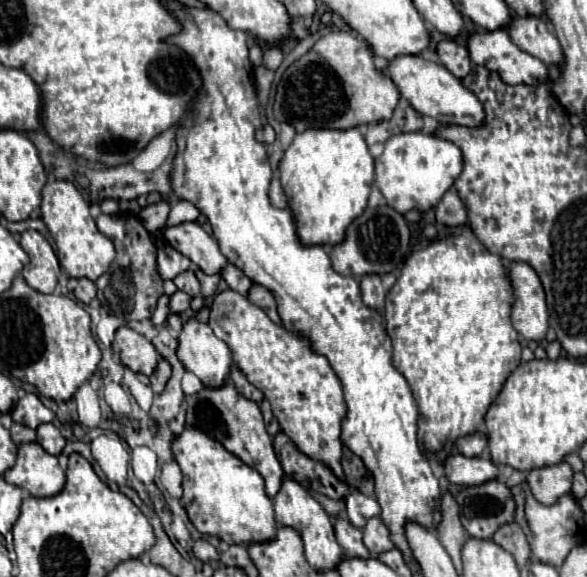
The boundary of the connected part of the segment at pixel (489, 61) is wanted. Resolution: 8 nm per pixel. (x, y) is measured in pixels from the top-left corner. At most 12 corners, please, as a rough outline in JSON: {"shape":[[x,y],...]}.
{"shape":[[504,28],[468,36],[472,62],[504,82],[538,82],[546,64],[522,52]]}

